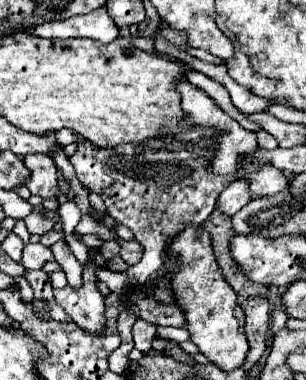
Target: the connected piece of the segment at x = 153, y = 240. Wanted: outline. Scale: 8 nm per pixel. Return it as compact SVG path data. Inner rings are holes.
M76 140L80 146L76 154L70 156L76 176L90 192L96 192L104 200L108 214L118 224L128 226L142 244L142 260L130 266L126 274L130 284L146 284L150 274L160 270L160 256L168 238L180 234L180 230L190 224L202 224L212 214L220 190L228 186L228 178L204 174L204 166L192 158L192 150L172 154L166 150L144 150L140 144L120 144L96 150L88 140Z

